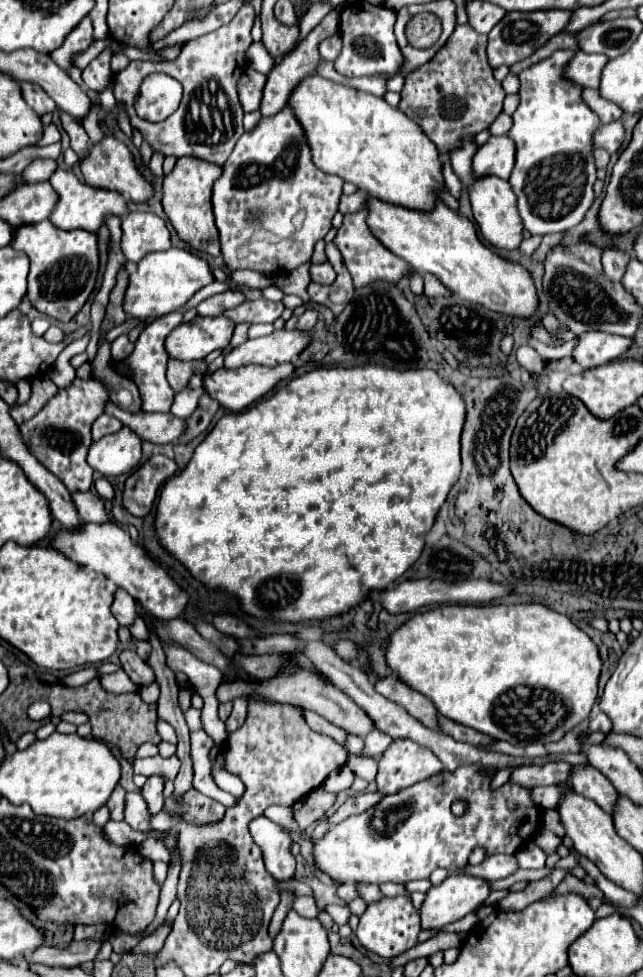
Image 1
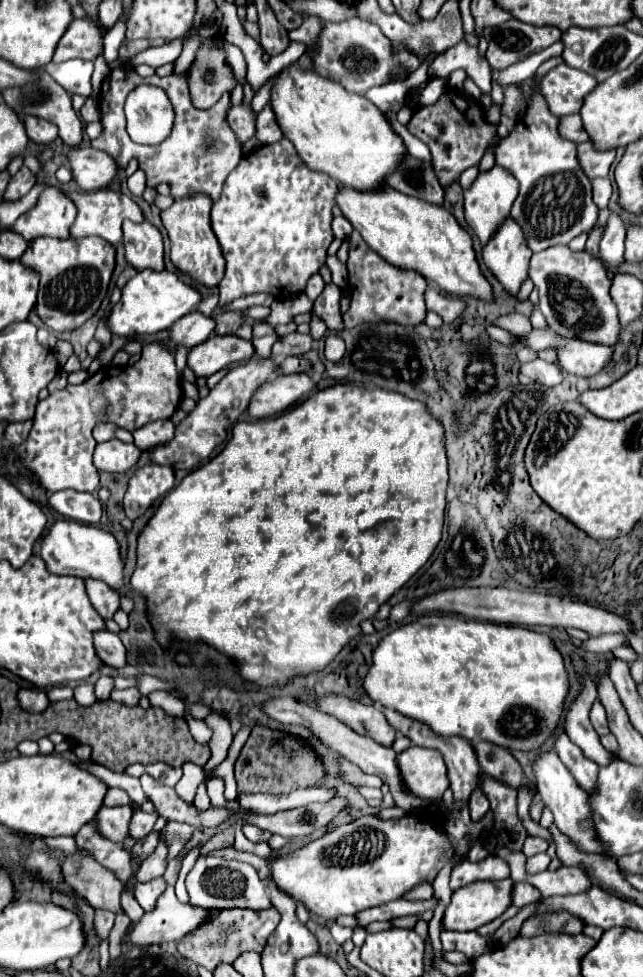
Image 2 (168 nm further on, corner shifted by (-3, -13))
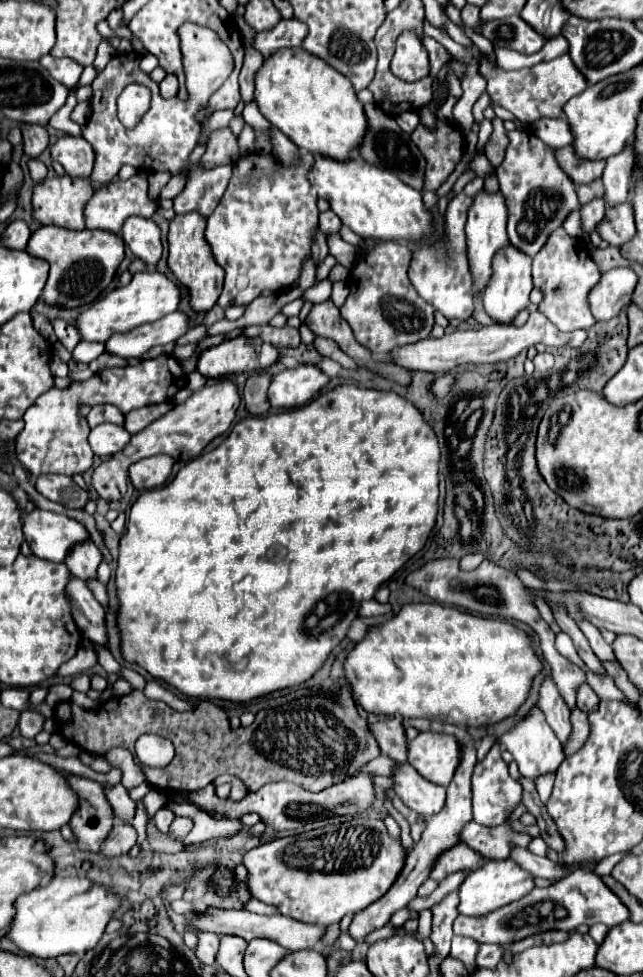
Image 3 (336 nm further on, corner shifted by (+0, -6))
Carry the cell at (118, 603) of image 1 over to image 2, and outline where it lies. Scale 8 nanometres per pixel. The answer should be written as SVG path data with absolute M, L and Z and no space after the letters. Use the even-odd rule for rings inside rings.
M86 580L86 590L92 606L100 612L100 616L114 618L114 614L120 610L120 596L100 580Z

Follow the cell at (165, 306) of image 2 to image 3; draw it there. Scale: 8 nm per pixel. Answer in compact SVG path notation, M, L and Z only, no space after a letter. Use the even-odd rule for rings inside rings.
M141 271L135 273L131 283L125 287L117 287L97 303L89 305L77 319L77 331L81 333L83 341L97 341L105 343L113 333L125 333L129 329L135 329L143 323L153 323L169 313L173 313L179 305L179 287L169 281L159 271Z

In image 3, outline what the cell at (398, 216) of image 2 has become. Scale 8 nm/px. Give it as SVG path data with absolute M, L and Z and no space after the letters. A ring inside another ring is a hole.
M359 155L353 157L353 161L329 161L329 157L315 157L309 181L317 195L329 201L341 223L363 239L419 241L431 231L431 213L423 207L421 193L393 177L393 173L369 165Z

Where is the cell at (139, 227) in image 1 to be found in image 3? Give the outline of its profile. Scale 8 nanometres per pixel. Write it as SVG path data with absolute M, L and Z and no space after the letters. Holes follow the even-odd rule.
M129 217L123 223L121 237L129 245L129 249L139 257L141 261L147 263L147 267L155 269L157 261L161 259L161 231L151 219L143 217Z

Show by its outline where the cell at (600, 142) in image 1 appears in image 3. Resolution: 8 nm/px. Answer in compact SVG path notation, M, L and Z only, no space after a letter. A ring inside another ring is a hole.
M563 147L563 149L555 149L555 157L557 163L561 165L561 169L565 169L565 173L569 173L569 179L579 183L591 183L593 179L601 177L605 161L581 161L573 155L573 147Z

